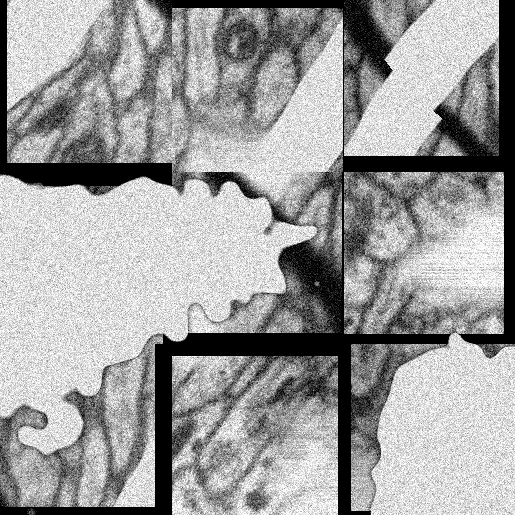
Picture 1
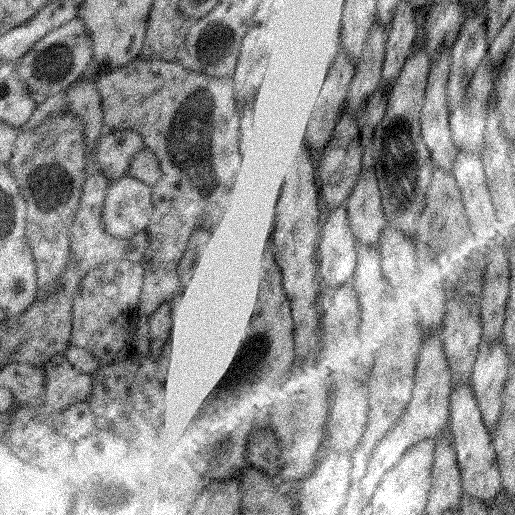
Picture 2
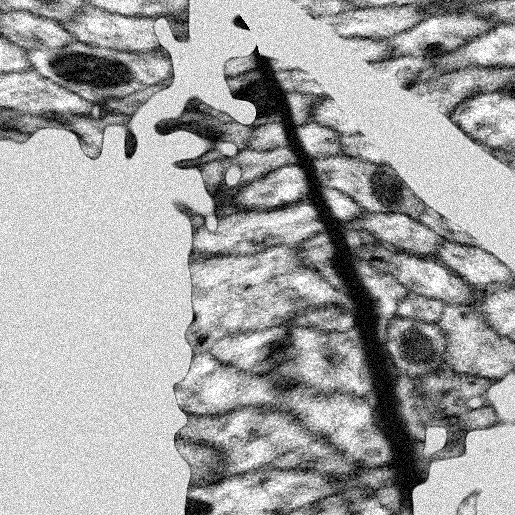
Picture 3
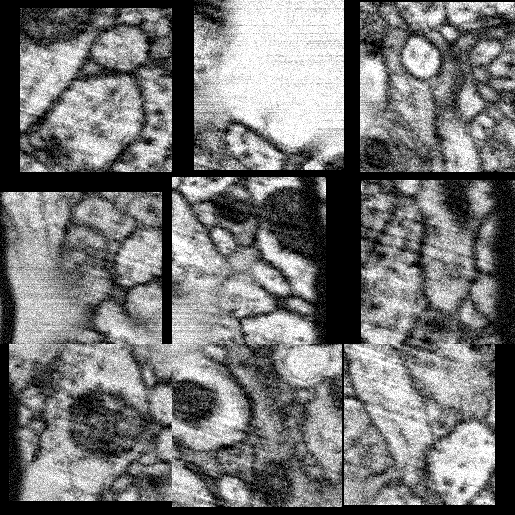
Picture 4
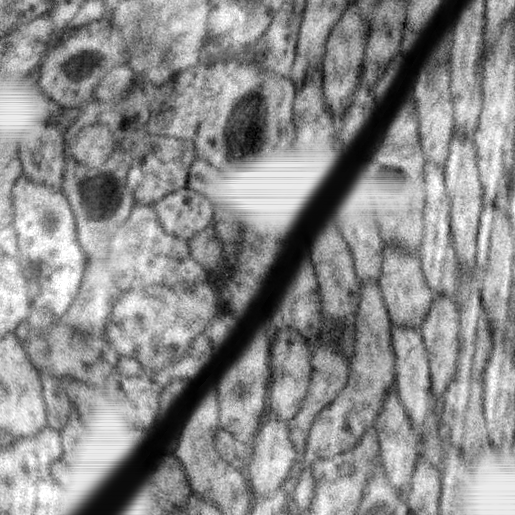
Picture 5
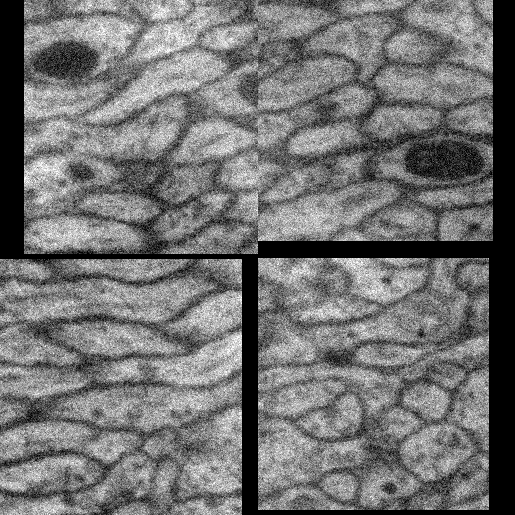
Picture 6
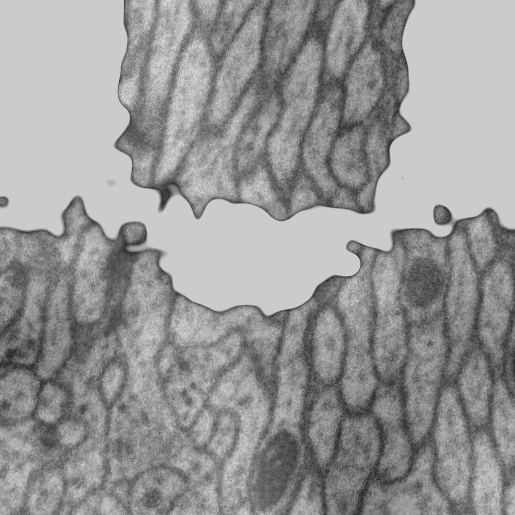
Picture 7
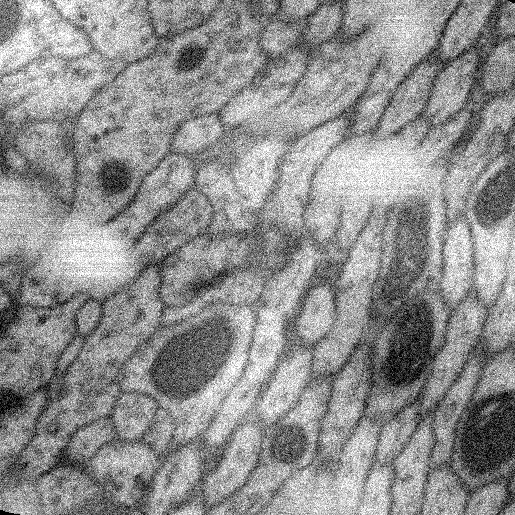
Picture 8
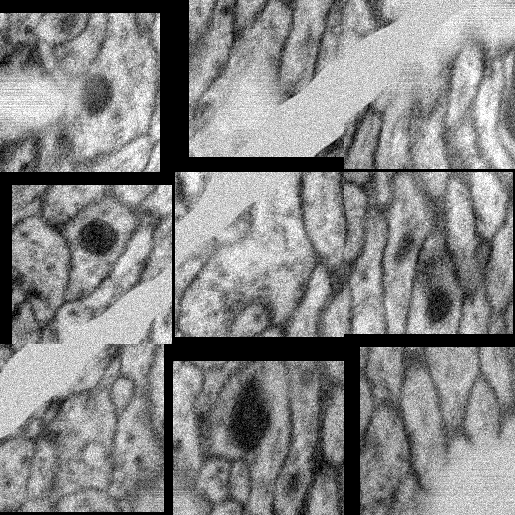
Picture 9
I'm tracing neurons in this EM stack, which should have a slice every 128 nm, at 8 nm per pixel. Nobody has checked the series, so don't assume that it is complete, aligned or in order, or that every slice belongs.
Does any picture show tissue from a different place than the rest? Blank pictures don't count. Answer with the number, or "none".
4

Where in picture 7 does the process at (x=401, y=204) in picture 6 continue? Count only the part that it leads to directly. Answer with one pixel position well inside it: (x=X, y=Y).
(x=223, y=444)

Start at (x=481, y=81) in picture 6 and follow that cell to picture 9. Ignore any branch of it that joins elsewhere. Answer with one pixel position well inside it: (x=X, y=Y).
(x=387, y=458)

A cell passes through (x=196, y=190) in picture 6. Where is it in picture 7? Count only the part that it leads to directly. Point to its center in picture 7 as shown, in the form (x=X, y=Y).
(x=348, y=161)

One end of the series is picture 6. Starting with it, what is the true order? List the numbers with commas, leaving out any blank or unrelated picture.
6, 7, 9, 8, 3, 2, 5, 1

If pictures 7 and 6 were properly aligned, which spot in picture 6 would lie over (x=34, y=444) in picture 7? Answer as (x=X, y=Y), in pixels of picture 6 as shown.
(x=475, y=411)

